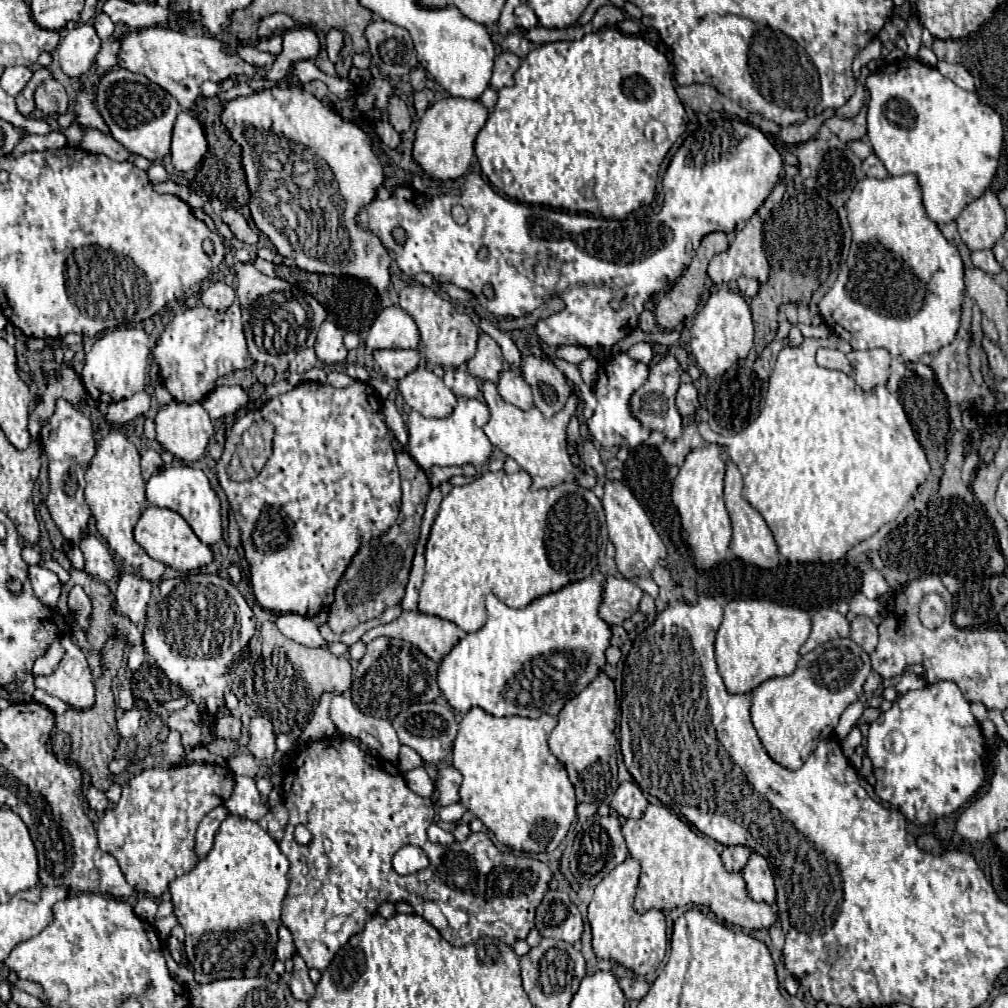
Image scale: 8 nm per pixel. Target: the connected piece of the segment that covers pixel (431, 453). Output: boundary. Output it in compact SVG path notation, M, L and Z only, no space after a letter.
M458 398L454 412L444 418L424 418L418 412L410 412L408 416L408 452L424 470L432 466L464 466L474 464L482 466L492 456L492 444L484 434L484 424L490 420L490 410L482 400L464 400Z

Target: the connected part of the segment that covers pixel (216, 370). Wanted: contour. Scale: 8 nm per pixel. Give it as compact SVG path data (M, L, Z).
M234 302L224 312L210 310L202 304L186 308L184 312L176 314L160 332L150 358L160 366L160 380L176 402L202 402L210 392L216 390L218 378L230 376L232 372L248 366L250 356L240 320L240 304Z

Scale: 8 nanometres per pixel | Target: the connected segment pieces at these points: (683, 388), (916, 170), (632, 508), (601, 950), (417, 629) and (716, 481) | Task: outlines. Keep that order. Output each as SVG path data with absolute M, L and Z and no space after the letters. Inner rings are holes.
M680 384L678 396L676 396L676 406L682 414L682 418L688 418L696 412L698 408L698 392L692 384Z
M904 58L878 72L872 72L866 78L866 88L870 92L868 138L874 154L884 162L888 174L914 174L918 178L924 194L926 214L932 222L938 226L954 222L964 206L980 198L994 180L1004 142L1000 116L990 106L982 104L974 92L958 88L936 68L926 66L916 58Z
M612 480L612 482L604 484L602 506L604 506L606 522L608 522L610 540L616 546L616 566L618 566L620 574L628 580L632 580L636 576L650 576L656 562L666 558L666 546L664 546L662 538L658 536L658 532L654 530L654 526L652 526L648 514L644 512L644 508L632 496L630 488L624 486L618 480Z
M630 856L620 866L616 866L596 886L592 902L588 906L588 922L590 922L590 928L592 928L592 950L594 950L594 954L598 958L610 960L610 962L618 962L624 968L632 970L634 974L646 976L650 972L656 972L660 962L664 960L664 954L666 954L666 920L664 920L664 914L660 910L648 910L646 914L638 914L632 908L632 898L634 898L636 886L638 886L638 874L640 874L640 866Z
M414 610L414 612L402 612L390 624L368 630L360 640L368 644L374 636L400 638L404 642L418 646L434 662L442 662L444 656L452 650L452 646L464 638L464 632L448 620Z
M704 444L700 448L694 448L686 456L686 462L680 466L680 472L672 484L672 502L680 512L684 536L692 548L696 564L702 568L710 568L722 562L726 558L732 538L732 526L722 498L724 472L726 472L724 446Z

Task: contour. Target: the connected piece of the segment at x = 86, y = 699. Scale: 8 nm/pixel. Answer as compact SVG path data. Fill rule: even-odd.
M68 636L62 638L62 646L66 652L58 668L48 676L36 676L34 684L36 688L48 692L50 696L64 700L72 708L78 708L78 710L92 708L94 680L92 680L92 672L88 668L86 656Z

